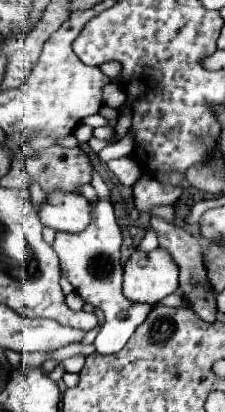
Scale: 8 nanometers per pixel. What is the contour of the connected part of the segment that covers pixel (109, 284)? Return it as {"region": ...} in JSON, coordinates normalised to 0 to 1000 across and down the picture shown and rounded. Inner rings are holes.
{"region":[[[431,481],[404,495],[404,505],[413,505],[413,515],[404,515],[396,549],[351,568],[253,563],[244,587],[236,587],[236,607],[253,612],[262,636],[271,636],[271,655],[289,660],[307,684],[324,689],[333,709],[378,733],[458,752],[467,782],[422,820],[431,854],[440,859],[511,859],[564,835],[564,825],[582,820],[600,796],[653,772],[653,762],[671,757],[671,743],[662,738],[600,738],[600,733],[564,728],[538,709],[547,646],[529,636],[529,607],[538,607],[547,568],[538,568],[538,553],[520,549],[493,490],[476,481]]]}

